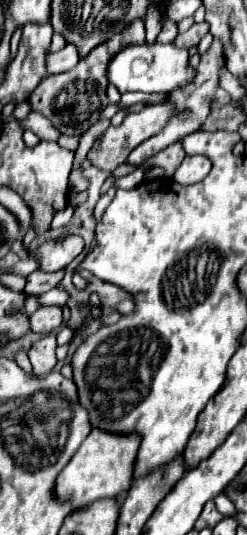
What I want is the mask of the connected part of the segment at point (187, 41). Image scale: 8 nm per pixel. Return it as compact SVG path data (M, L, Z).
M201 22L201 24L193 24L187 32L177 34L177 38L173 40L175 48L191 48L195 44L199 44L199 40L209 32L209 24Z

